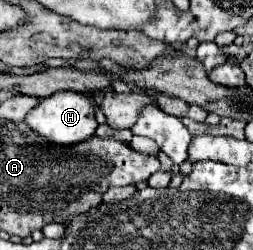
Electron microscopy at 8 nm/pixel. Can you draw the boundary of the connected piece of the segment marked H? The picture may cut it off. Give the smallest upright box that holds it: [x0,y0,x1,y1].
[24,92,98,146]

